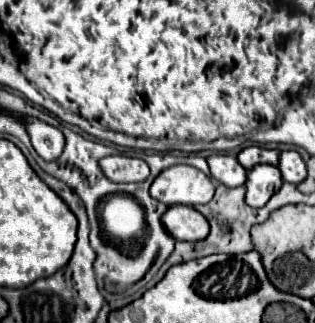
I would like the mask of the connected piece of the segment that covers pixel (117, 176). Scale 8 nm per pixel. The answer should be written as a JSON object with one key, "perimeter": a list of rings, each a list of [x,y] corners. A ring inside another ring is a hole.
{"perimeter":[[[124,154],[111,155],[102,159],[102,171],[110,181],[116,183],[138,183],[144,181],[150,173],[148,165],[142,159]]]}

